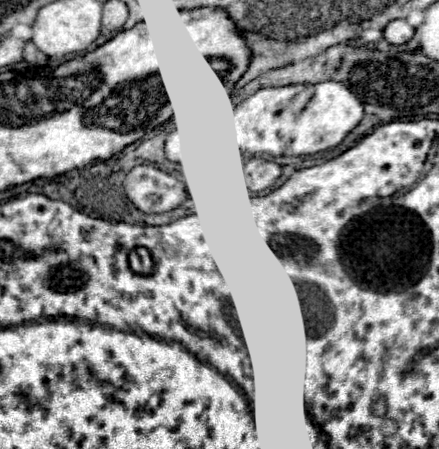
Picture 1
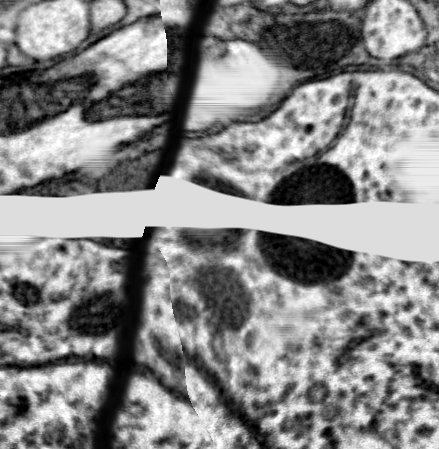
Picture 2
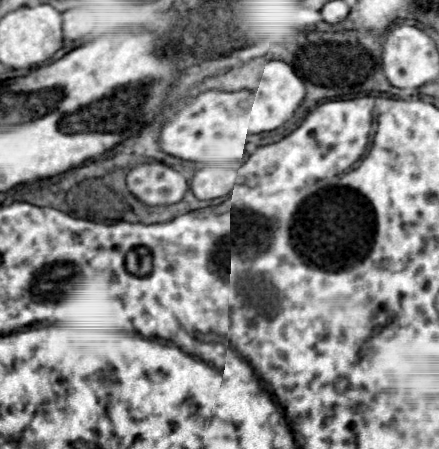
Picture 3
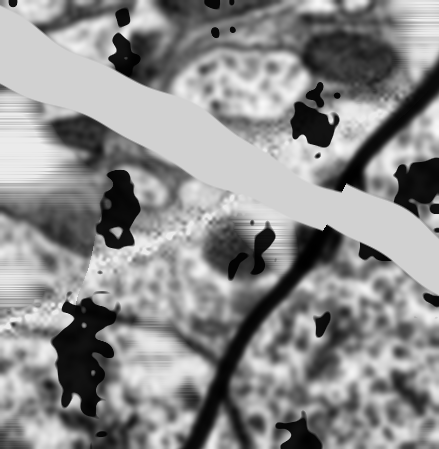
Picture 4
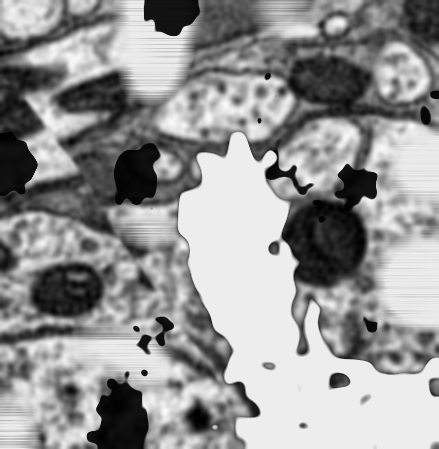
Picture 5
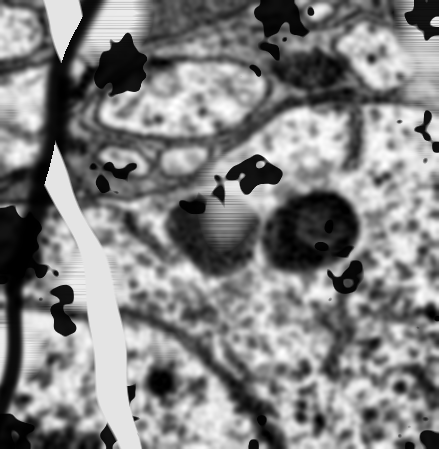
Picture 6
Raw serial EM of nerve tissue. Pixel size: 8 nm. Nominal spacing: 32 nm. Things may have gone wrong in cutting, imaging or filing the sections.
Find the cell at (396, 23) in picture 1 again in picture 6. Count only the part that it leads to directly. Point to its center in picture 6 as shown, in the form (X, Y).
(320, 11)

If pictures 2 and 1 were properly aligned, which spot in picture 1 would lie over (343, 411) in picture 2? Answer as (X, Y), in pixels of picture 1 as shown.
(401, 429)

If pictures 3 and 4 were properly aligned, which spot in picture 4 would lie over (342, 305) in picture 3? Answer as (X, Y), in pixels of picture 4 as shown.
(304, 304)

